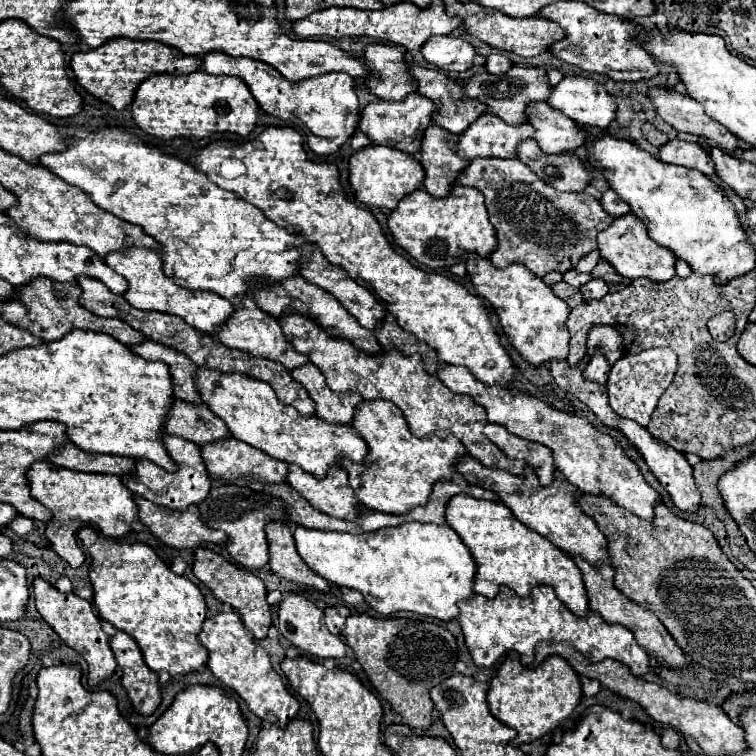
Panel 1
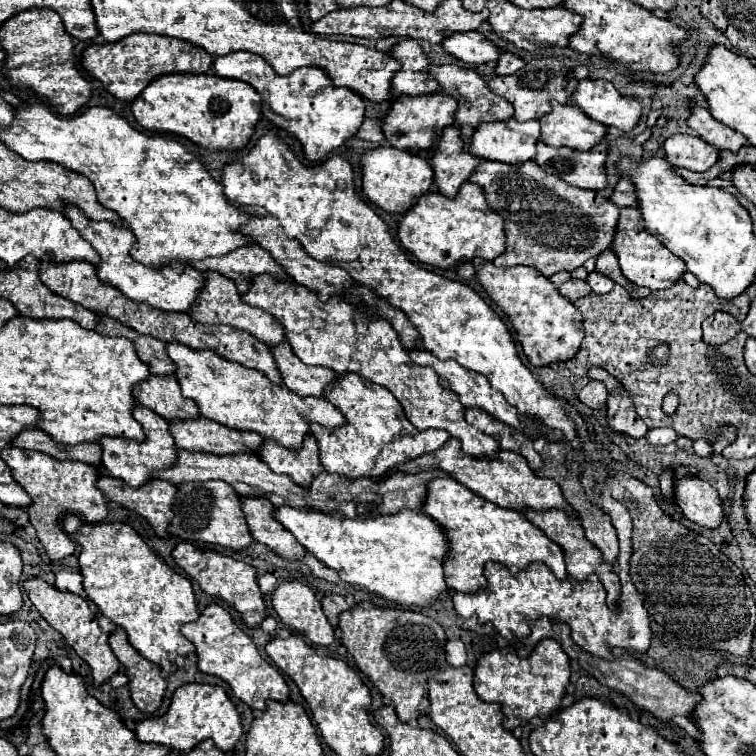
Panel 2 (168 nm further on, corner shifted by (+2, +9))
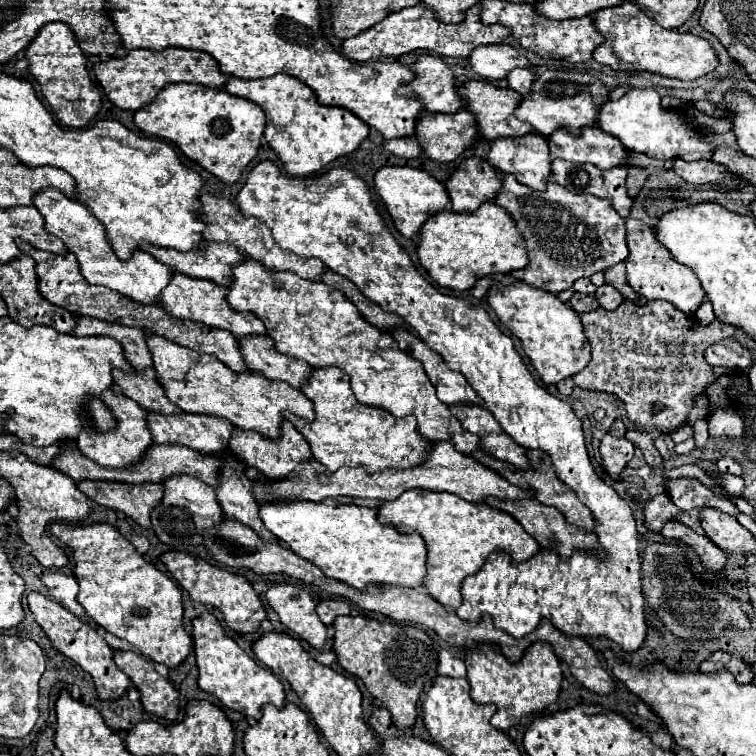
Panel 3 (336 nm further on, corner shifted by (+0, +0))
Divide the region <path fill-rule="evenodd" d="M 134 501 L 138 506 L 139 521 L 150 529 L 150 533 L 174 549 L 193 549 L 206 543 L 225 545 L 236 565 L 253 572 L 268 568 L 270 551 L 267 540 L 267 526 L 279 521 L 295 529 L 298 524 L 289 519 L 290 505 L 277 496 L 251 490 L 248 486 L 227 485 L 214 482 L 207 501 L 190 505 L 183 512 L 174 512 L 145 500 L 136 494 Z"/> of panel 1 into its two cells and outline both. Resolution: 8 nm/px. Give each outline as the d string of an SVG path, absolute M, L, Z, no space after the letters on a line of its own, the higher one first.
M214 482L207 501L199 502L201 518L213 530L223 531L229 537L225 547L231 554L236 565L251 569L253 572L268 568L270 551L267 540L267 526L279 521L295 529L298 524L289 519L290 505L277 496L251 490L248 486L227 485Z
M136 494L134 495L134 501L138 506L139 511L139 521L146 525L150 529L150 533L174 549L193 549L195 550L198 547L203 547L206 543L212 542L212 544L221 544L225 545L228 543L229 537L220 530L213 530L207 526L207 523L204 523L204 520L201 518L200 510L198 505L190 505L188 509L183 512L174 512L169 509L165 509L162 506L157 506L156 504L145 500Z

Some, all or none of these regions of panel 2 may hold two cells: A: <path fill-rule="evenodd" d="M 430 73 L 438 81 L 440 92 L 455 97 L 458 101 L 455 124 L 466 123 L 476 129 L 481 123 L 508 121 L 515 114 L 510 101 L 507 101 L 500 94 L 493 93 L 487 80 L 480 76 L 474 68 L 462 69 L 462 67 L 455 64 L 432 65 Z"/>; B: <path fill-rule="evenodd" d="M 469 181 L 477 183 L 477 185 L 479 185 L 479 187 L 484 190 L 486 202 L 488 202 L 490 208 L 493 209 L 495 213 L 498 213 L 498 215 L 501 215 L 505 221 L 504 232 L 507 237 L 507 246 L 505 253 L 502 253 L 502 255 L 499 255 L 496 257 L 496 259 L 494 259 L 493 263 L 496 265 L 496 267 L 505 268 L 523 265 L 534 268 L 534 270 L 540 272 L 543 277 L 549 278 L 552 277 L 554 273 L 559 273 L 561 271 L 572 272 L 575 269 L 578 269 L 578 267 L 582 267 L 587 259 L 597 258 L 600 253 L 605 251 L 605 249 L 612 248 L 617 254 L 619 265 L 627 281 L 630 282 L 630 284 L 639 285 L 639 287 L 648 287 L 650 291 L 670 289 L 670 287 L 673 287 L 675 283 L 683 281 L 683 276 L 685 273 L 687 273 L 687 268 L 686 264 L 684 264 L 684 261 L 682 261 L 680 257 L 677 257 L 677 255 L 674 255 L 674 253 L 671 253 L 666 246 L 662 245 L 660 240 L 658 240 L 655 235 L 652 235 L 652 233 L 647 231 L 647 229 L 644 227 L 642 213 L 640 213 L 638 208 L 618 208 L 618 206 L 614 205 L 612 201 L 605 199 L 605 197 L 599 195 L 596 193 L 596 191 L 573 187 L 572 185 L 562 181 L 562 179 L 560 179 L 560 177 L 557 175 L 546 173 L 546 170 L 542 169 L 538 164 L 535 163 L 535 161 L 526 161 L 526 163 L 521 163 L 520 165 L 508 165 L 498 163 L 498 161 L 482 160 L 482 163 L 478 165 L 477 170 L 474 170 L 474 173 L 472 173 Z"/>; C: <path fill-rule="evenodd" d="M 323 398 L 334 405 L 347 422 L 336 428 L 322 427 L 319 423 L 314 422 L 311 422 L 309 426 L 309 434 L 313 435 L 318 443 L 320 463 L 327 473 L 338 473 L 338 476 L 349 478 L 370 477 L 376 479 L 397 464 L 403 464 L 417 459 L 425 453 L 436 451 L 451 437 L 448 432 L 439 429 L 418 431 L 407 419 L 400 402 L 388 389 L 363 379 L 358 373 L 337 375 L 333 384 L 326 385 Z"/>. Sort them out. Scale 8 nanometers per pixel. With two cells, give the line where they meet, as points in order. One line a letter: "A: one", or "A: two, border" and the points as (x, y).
A: one
B: two, border (619, 208), (616, 232), (611, 247)
C: one

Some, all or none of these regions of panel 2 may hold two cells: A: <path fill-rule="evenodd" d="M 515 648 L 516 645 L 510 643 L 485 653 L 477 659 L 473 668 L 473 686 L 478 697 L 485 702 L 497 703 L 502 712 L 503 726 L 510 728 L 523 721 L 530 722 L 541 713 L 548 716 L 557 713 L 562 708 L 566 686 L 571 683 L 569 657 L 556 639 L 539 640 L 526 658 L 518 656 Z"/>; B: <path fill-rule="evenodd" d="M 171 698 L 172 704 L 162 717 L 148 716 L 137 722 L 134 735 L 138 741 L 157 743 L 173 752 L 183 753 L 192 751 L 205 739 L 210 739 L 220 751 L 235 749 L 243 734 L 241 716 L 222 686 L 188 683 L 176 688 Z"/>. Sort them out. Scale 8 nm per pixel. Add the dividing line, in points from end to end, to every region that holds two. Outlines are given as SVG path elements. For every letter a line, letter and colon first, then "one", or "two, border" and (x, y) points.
A: one
B: one

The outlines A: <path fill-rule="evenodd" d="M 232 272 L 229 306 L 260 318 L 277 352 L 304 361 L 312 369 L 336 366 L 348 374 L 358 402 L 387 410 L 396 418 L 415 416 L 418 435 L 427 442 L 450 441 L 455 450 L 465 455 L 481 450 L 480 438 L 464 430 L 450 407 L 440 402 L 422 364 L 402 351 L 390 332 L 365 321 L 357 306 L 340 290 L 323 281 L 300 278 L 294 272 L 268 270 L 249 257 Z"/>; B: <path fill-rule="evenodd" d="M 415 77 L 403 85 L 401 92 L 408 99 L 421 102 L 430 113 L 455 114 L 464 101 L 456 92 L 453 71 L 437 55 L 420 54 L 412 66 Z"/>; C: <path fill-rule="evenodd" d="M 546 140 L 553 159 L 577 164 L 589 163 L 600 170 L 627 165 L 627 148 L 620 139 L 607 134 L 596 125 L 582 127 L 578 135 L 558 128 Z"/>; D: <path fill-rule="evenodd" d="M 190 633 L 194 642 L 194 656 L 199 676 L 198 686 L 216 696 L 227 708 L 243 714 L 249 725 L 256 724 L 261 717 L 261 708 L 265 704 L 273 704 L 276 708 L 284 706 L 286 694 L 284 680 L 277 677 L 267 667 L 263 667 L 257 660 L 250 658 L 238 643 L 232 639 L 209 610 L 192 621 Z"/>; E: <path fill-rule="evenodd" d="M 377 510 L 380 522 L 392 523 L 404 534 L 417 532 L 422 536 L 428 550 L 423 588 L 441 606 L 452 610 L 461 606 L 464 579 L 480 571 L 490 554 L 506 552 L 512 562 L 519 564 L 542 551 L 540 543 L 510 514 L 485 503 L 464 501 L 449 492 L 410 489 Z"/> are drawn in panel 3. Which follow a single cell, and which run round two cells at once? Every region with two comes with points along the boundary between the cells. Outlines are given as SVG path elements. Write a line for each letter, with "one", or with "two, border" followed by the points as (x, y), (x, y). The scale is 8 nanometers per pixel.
A: one
B: one
C: one
D: one
E: one

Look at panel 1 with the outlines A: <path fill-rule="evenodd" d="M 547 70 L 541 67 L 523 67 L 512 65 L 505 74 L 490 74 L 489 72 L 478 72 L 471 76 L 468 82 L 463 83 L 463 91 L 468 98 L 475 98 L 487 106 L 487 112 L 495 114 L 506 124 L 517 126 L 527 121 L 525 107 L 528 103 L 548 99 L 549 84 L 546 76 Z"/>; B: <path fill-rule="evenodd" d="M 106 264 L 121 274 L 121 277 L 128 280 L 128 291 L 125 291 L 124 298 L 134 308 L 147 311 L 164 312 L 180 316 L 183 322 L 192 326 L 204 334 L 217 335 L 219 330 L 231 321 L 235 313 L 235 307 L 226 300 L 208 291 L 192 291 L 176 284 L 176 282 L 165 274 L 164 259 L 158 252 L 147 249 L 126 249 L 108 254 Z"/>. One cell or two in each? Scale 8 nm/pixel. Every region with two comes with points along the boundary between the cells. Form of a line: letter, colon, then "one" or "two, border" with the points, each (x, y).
A: one
B: one

